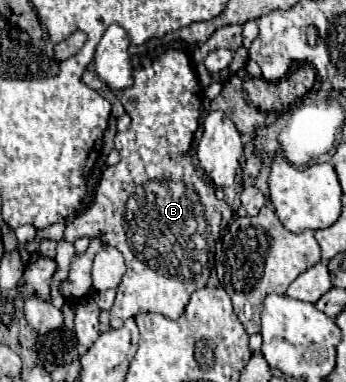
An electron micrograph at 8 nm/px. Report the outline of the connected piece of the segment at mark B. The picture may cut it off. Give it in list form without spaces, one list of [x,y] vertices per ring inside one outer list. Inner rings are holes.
[[[165,51],[149,67],[133,71],[133,85],[123,89],[121,95],[121,103],[131,117],[131,125],[125,133],[117,133],[115,137],[115,149],[121,153],[121,161],[103,171],[93,205],[65,227],[63,241],[75,243],[81,237],[101,239],[103,245],[117,247],[125,257],[127,271],[117,287],[117,297],[109,311],[111,327],[121,327],[125,319],[145,311],[177,319],[191,293],[205,287],[213,267],[215,243],[233,219],[229,205],[217,199],[213,187],[197,175],[189,155],[189,147],[199,125],[199,97],[201,85],[197,83],[191,61],[183,51]]]

